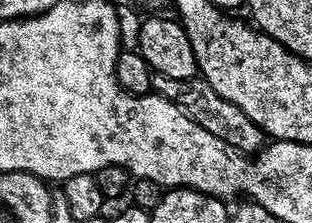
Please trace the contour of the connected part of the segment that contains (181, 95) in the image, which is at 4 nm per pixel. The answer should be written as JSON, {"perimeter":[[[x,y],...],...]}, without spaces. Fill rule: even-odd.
{"perimeter":[[[154,72],[152,92],[175,103],[175,107],[179,107],[190,119],[199,123],[203,131],[211,131],[211,135],[223,139],[223,143],[227,143],[232,149],[238,149],[246,155],[256,155],[266,144],[267,137],[263,130],[254,121],[247,119],[247,115],[243,115],[243,111],[239,111],[235,103],[227,103],[227,99],[223,99],[223,95],[219,95],[215,87],[208,85],[200,76],[171,79],[171,75]]]}

